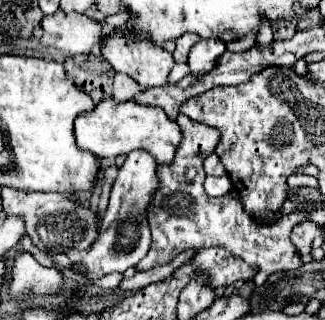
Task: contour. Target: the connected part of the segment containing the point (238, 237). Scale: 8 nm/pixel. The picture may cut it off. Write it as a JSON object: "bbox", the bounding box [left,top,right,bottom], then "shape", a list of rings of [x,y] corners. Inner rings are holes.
{"bbox":[136,114,306,286],"shape":[[[178,114],[176,124],[182,130],[182,144],[178,144],[178,152],[170,164],[158,166],[160,188],[148,212],[152,244],[146,258],[138,262],[136,270],[144,272],[154,266],[168,264],[176,254],[180,254],[186,248],[210,248],[210,246],[222,246],[228,252],[246,260],[248,264],[258,266],[260,272],[256,276],[256,286],[262,286],[274,272],[298,270],[302,266],[302,258],[300,252],[294,250],[294,244],[290,242],[290,230],[302,220],[306,220],[306,210],[282,216],[276,224],[264,226],[258,224],[256,220],[250,220],[250,216],[242,212],[242,200],[238,200],[238,196],[230,194],[222,198],[206,196],[202,186],[204,184],[202,162],[206,156],[214,152],[220,134],[204,124],[190,122],[190,118],[184,114]]]}

